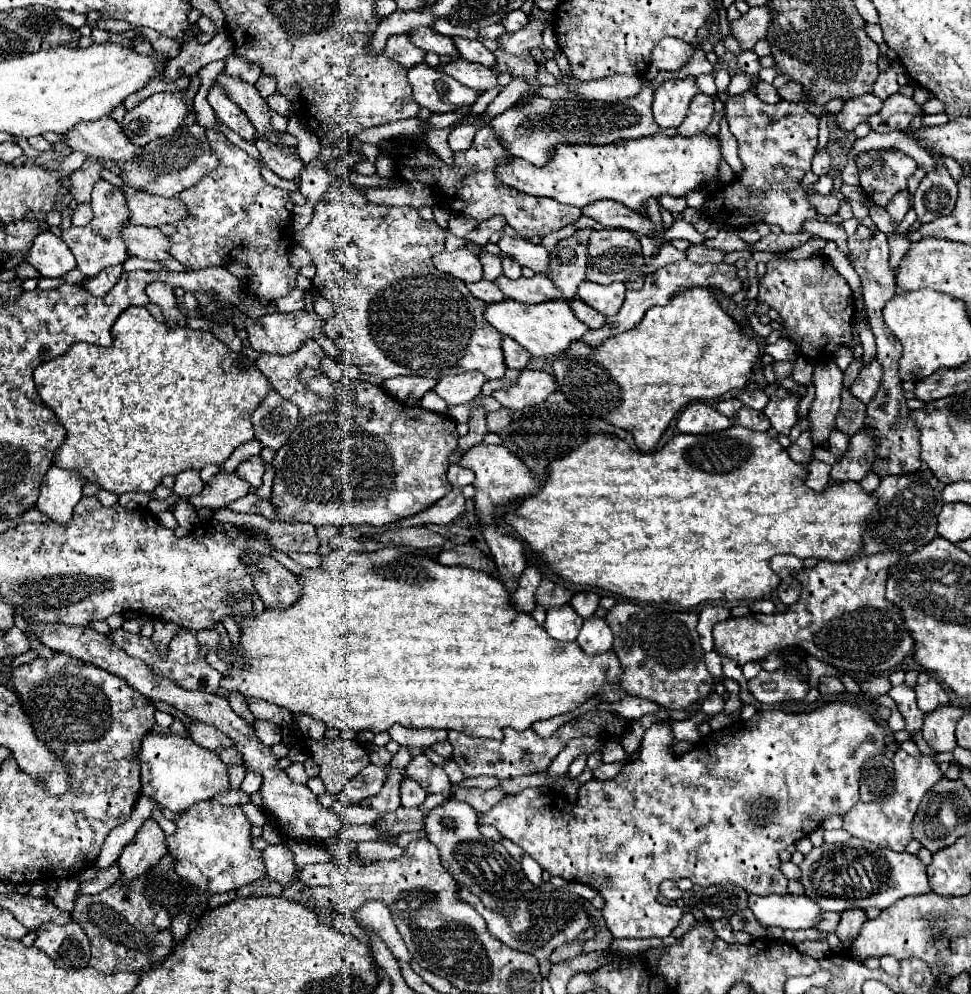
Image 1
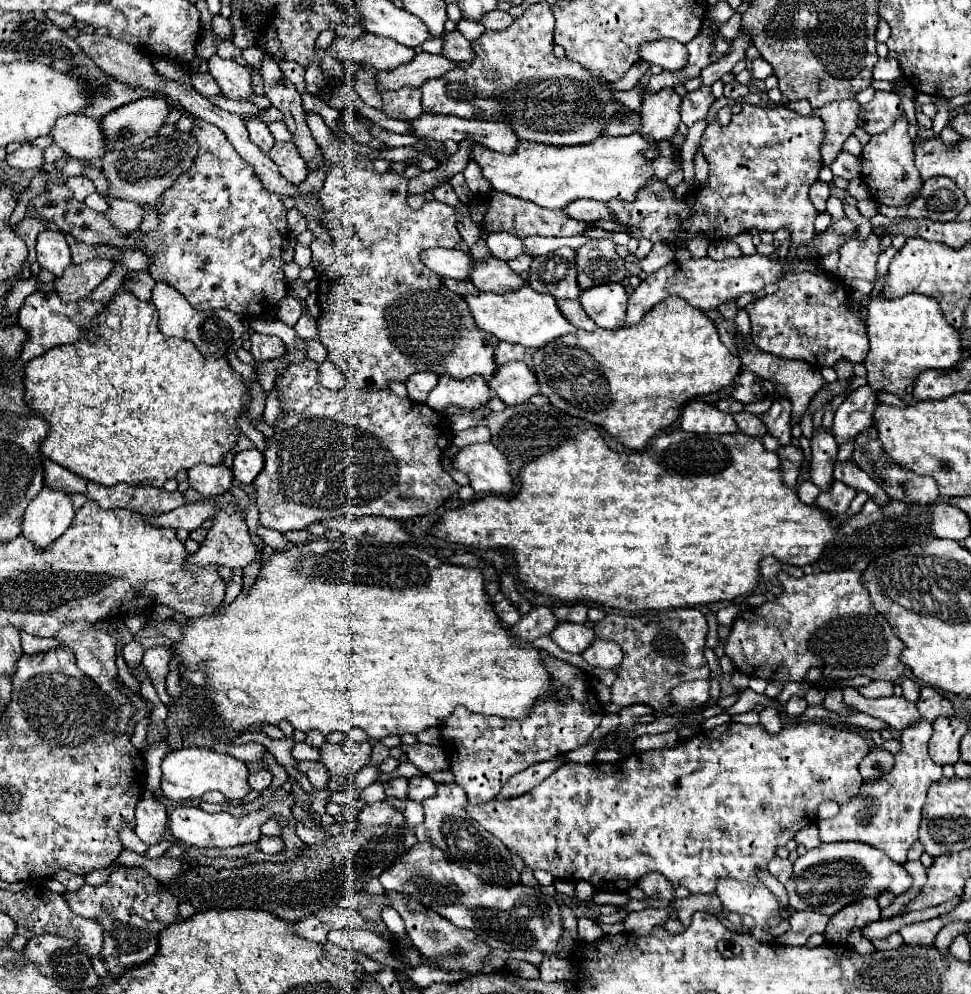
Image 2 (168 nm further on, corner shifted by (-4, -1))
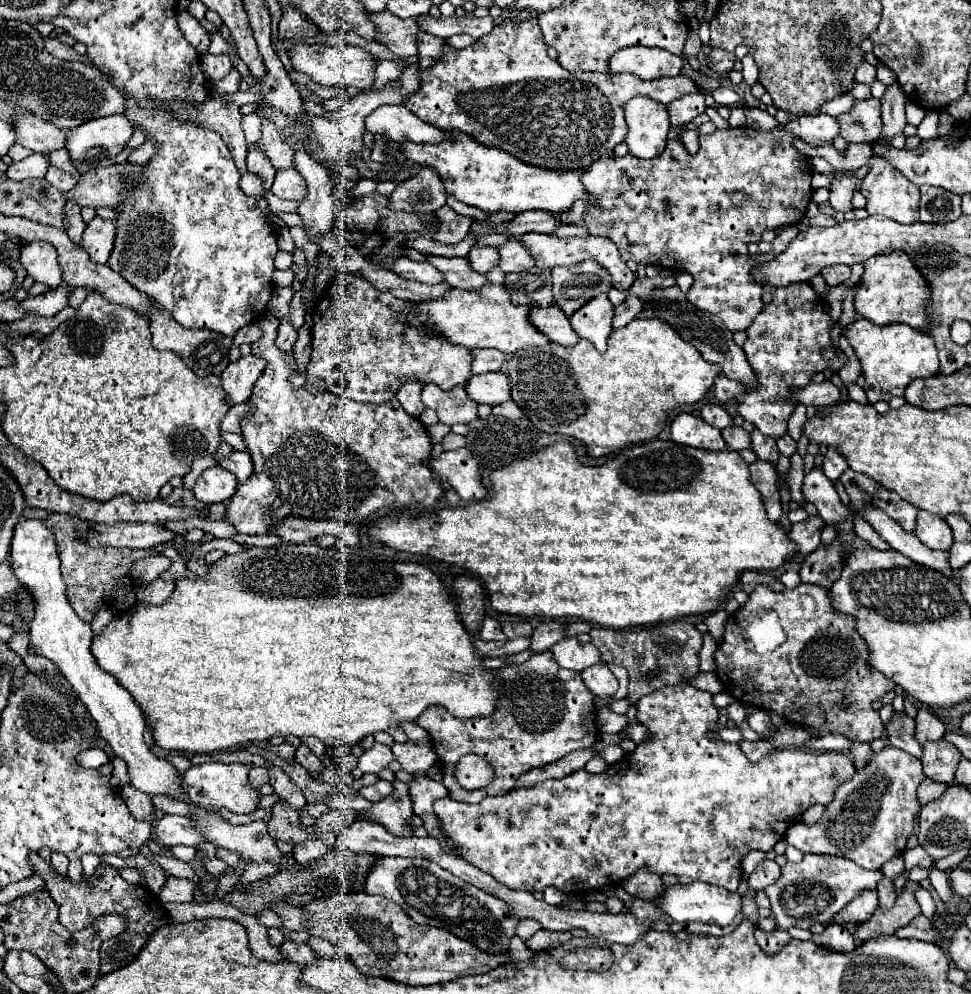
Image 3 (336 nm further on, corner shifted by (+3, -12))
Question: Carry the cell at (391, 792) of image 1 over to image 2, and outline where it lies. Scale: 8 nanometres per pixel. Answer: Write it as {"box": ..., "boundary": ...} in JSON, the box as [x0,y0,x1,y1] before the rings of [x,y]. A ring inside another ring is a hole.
{"box":[359,803,407,827],"boundary":[[[373,803],[373,805],[365,805],[359,813],[359,827],[369,827],[369,825],[407,827],[407,821],[403,813],[393,809],[389,803]]]}

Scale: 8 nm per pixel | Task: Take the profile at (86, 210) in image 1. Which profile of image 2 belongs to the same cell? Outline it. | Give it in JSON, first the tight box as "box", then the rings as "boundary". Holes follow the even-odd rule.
{"box":[85,193,107,213],"boundary":[[[93,193],[93,195],[89,195],[87,199],[85,199],[85,205],[87,207],[91,207],[93,211],[97,211],[97,213],[105,213],[107,211],[107,199],[103,197],[103,195],[97,195],[97,193]]]}

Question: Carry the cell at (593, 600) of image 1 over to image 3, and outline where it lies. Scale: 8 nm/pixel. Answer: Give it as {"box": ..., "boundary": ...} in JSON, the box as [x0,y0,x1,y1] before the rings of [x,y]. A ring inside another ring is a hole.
{"box":[530,620,566,652],"boundary":[[[546,620],[538,628],[534,628],[530,650],[532,652],[544,652],[554,642],[560,642],[562,638],[566,638],[566,624],[562,624],[558,620]]]}

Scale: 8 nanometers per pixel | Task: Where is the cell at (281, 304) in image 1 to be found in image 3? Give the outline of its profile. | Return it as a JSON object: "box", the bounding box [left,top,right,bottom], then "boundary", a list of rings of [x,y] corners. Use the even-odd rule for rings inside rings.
{"box":[276,318,296,352],"boundary":[[[280,318],[278,320],[278,338],[276,338],[276,346],[282,350],[282,352],[290,352],[292,350],[292,346],[294,346],[294,342],[296,342],[296,330],[294,330],[294,326],[288,322],[288,320],[284,320],[284,318]]]}

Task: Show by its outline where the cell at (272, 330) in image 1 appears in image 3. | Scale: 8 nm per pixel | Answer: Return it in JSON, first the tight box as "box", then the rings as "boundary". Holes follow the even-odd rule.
{"box":[220,354,266,404],"boundary":[[[246,354],[238,362],[232,362],[220,376],[222,388],[228,394],[228,402],[230,404],[246,402],[252,394],[258,376],[262,376],[264,368],[266,368],[266,360],[254,354]]]}

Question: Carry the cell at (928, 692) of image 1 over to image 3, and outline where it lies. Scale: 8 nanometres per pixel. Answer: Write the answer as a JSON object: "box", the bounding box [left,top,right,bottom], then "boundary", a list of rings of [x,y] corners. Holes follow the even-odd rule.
{"box":[916,708,946,744],"boundary":[[[918,708],[916,714],[916,740],[920,744],[928,740],[940,740],[946,734],[946,726],[928,710],[928,708]]]}

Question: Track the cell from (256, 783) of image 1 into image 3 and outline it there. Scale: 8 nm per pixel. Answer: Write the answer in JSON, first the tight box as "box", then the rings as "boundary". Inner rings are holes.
{"box":[248,766,268,790],"boundary":[[[266,766],[252,768],[252,770],[250,770],[250,774],[248,774],[248,780],[250,780],[250,786],[252,786],[254,790],[260,790],[260,786],[268,782],[268,776],[266,776]]]}

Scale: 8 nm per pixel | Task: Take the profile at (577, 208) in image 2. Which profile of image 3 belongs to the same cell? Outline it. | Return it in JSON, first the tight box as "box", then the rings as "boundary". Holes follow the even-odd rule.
{"box":[504,210,566,234],"boundary":[[[538,210],[538,212],[520,212],[514,216],[512,222],[504,224],[506,234],[524,234],[524,232],[554,232],[558,226],[564,226],[566,222],[558,220],[552,212],[548,210]]]}

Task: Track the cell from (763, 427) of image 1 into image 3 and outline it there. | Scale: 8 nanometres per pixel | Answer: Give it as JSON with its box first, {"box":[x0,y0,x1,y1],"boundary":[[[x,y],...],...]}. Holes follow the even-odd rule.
{"box":[722,426,750,450],"boundary":[[[728,426],[722,430],[722,436],[728,444],[730,450],[744,450],[744,448],[750,448],[750,434],[744,430],[744,428],[738,428],[738,426]]]}

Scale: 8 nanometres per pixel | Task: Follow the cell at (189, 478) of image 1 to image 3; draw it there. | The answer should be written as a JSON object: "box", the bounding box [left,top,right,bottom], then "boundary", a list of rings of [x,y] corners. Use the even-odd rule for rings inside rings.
{"box":[192,466,236,504],"boundary":[[[214,466],[206,472],[202,472],[192,488],[196,500],[204,504],[216,504],[216,502],[226,502],[232,498],[236,492],[236,478],[222,466]]]}

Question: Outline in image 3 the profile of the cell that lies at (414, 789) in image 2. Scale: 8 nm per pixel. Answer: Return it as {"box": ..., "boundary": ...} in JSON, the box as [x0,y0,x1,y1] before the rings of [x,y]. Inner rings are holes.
{"box":[358,782,412,834],"boundary":[[[394,782],[394,794],[386,798],[386,802],[374,804],[368,812],[360,812],[358,818],[368,818],[376,822],[384,822],[384,826],[392,834],[410,834],[408,822],[412,818],[412,800],[408,794],[408,786],[402,782]]]}

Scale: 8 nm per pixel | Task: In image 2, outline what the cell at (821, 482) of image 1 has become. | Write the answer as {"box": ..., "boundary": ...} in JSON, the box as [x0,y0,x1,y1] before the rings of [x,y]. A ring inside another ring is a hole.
{"box":[797,479,821,505],"boundary":[[[809,479],[803,481],[803,483],[799,485],[799,491],[797,491],[799,499],[801,499],[805,505],[813,505],[819,493],[821,493],[821,491],[819,491],[817,487],[813,487],[813,483],[809,483]]]}

